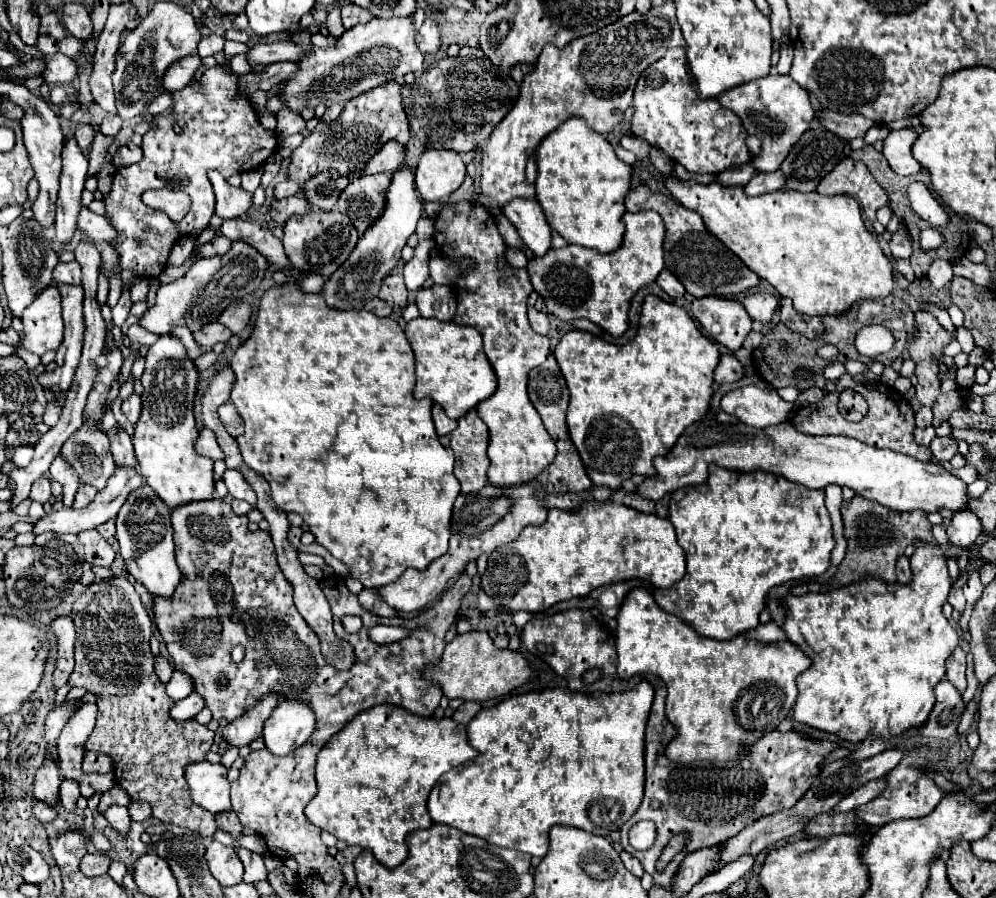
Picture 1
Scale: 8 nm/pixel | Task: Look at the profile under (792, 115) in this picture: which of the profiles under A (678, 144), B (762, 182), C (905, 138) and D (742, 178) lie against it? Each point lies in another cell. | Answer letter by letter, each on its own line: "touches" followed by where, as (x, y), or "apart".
A: touches (735, 114)
B: touches (767, 172)
C: apart
D: touches (753, 166)

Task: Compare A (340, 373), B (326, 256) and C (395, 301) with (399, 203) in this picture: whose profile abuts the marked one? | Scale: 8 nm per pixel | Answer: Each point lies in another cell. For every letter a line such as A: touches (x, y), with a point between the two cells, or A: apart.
A: touches (338, 309)
B: touches (345, 259)
C: touches (381, 282)

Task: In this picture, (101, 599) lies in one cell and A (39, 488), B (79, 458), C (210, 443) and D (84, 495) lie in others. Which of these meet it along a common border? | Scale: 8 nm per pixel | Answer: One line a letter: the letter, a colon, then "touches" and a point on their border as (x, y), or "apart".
A: apart
B: apart
C: apart
D: apart

